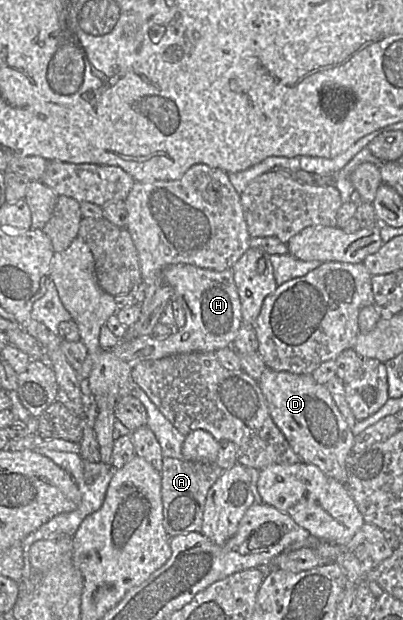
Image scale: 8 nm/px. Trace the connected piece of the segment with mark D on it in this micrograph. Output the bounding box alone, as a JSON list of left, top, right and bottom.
[258,368,355,486]

